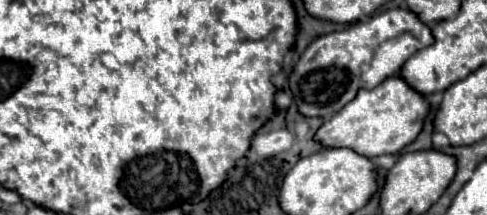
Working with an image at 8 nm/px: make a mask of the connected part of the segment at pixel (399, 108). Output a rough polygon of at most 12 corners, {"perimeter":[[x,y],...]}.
{"perimeter":[[402,76],[360,90],[316,132],[368,158],[400,152],[430,102]]}

